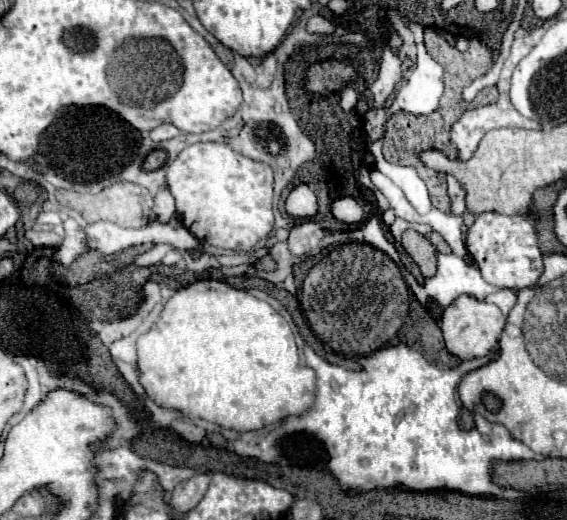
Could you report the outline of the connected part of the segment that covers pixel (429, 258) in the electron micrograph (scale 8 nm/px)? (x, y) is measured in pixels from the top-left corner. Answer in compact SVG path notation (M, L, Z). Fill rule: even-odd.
M406 230L402 234L402 246L418 264L424 278L430 278L436 274L436 250L426 236L422 236L416 230Z

